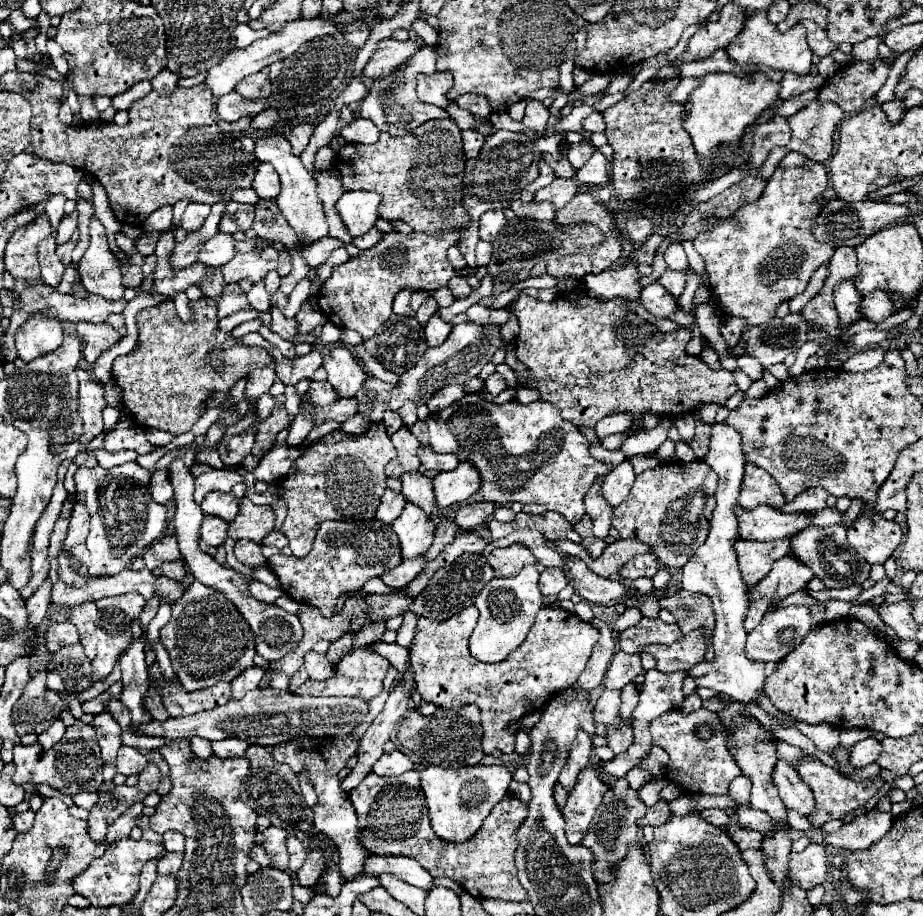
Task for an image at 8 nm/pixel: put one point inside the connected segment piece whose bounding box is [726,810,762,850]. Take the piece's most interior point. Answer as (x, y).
(744, 839)

